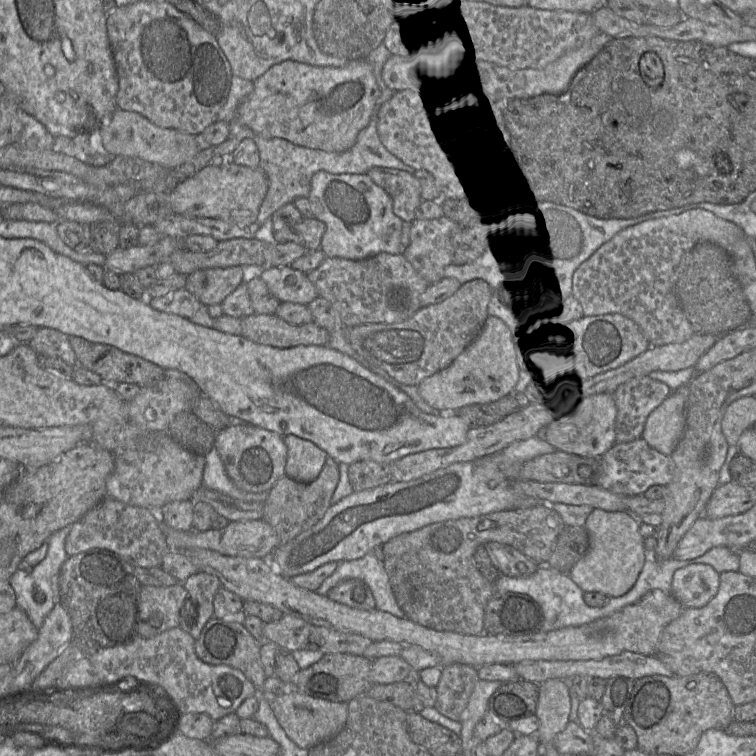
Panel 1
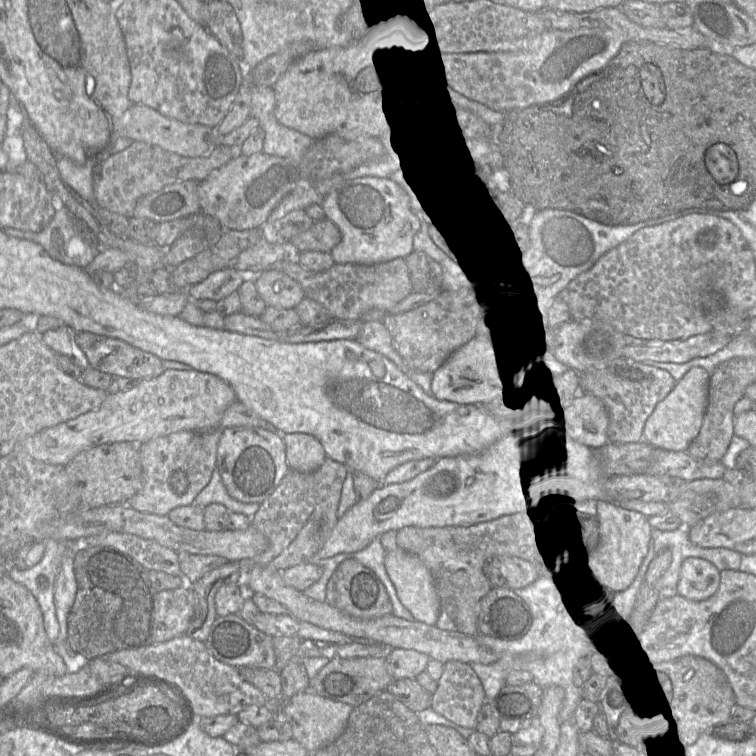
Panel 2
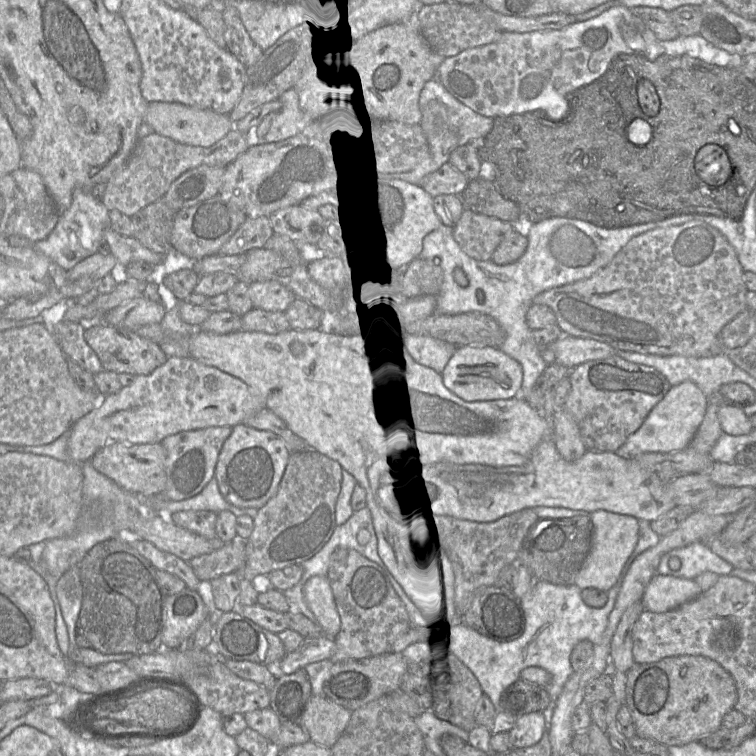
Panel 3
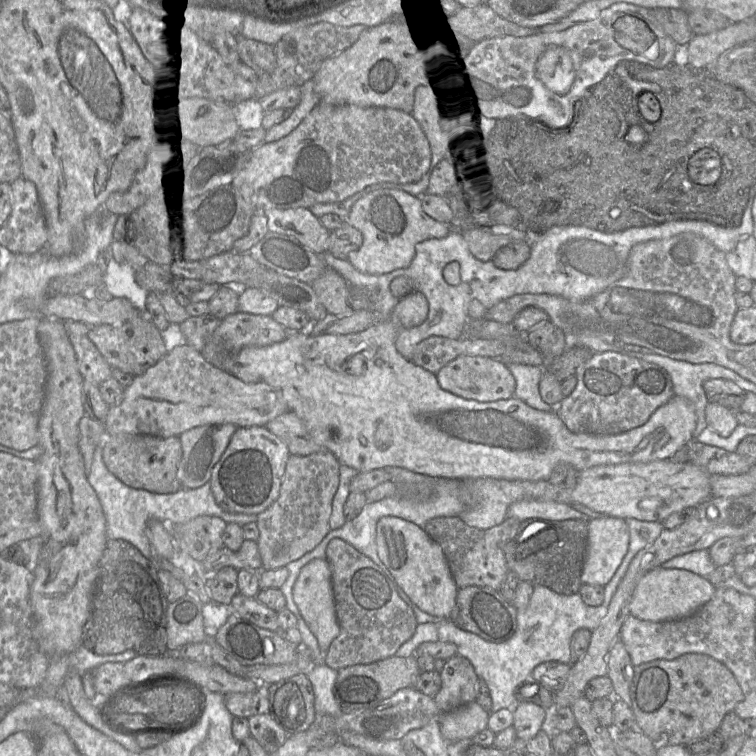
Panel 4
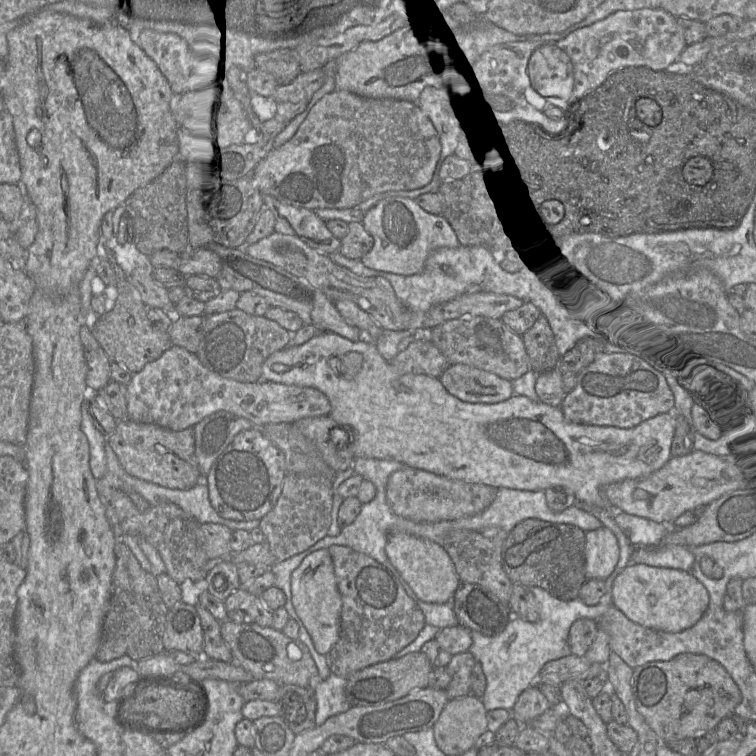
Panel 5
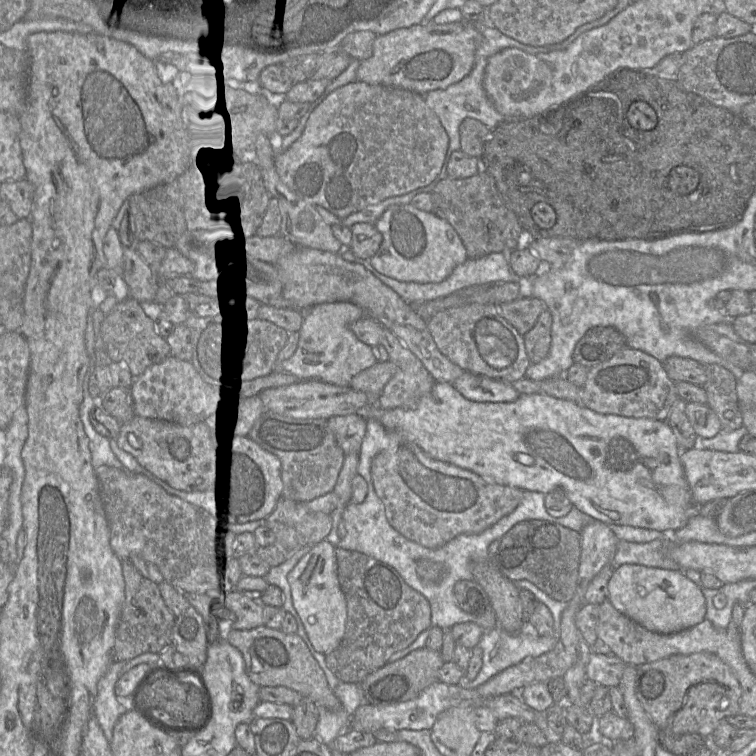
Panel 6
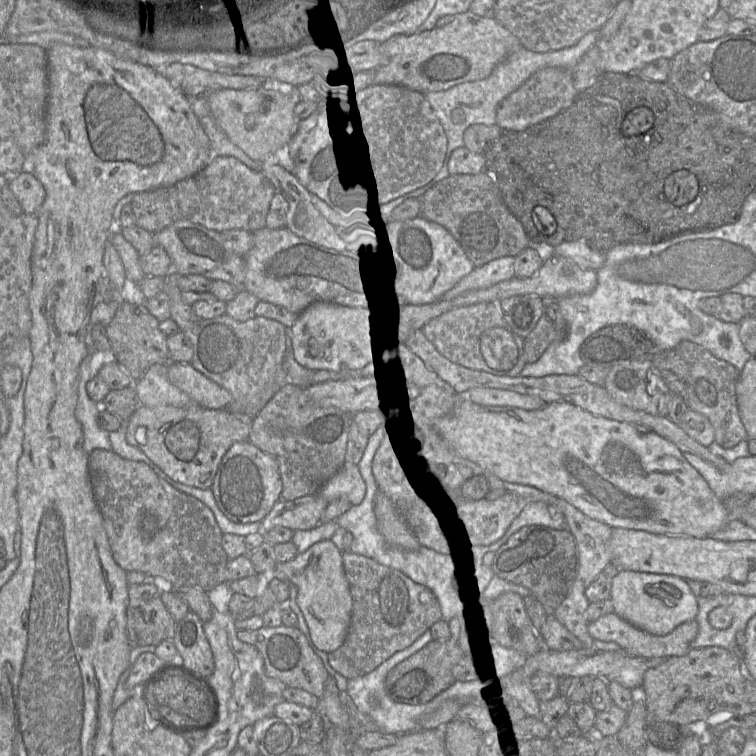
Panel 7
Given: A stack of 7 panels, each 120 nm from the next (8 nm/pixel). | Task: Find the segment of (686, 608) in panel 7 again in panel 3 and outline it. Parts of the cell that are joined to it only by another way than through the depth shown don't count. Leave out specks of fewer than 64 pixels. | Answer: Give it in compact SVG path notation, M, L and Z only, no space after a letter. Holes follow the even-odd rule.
M655 574L644 591L644 610L663 613L696 598L702 593L694 579Z

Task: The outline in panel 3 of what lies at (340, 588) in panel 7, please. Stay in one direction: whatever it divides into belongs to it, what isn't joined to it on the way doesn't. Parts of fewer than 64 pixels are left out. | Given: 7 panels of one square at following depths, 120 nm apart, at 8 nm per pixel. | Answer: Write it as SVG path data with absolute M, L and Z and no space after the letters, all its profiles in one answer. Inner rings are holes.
M318 575L308 579L303 593L305 602L316 617L324 635L335 639L340 632L341 621L328 576Z

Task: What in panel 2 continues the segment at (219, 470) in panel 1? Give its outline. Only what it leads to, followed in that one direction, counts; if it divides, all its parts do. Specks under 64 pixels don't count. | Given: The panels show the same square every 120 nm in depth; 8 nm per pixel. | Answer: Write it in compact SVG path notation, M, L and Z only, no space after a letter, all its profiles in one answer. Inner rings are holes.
M217 463L209 483L196 496L192 505L205 508L214 503L225 506L230 512L244 514L249 518L255 515L260 506L259 503L243 503L232 498L224 486Z

